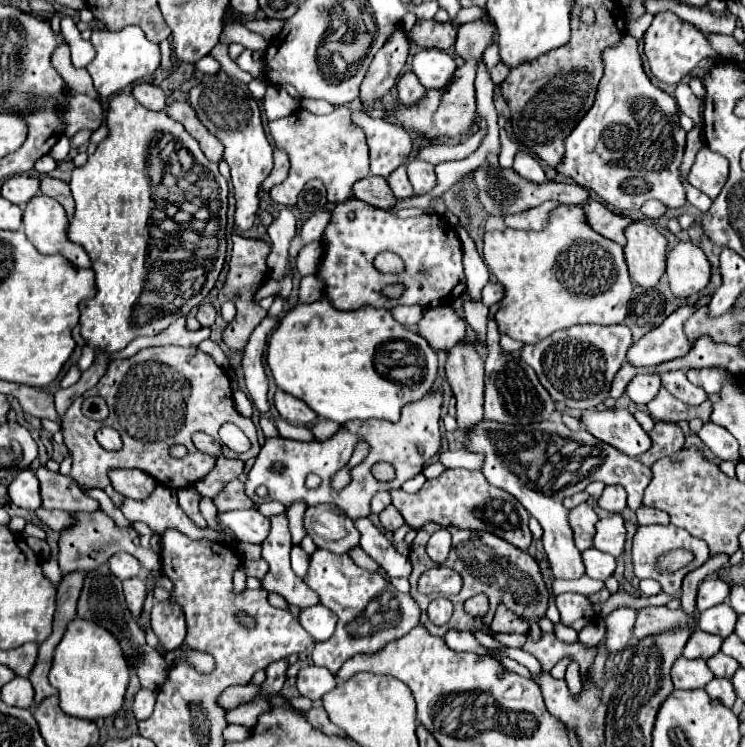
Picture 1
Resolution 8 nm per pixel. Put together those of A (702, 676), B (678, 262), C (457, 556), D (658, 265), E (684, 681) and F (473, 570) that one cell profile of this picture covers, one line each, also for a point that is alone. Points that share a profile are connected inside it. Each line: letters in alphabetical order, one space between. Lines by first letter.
A E
B
C F
D

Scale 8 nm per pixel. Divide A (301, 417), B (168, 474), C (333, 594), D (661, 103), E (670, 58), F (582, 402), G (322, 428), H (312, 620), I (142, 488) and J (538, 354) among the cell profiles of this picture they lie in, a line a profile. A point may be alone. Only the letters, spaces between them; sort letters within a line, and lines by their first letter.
A
B
C
D
E
F J
G
H
I

